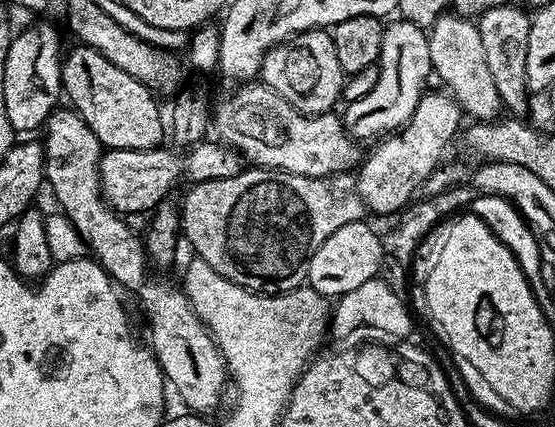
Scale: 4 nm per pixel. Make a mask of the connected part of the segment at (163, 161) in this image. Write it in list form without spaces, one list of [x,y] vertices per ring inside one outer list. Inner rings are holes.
[[[204,139],[188,150],[189,157],[180,157],[172,148],[156,149],[105,149],[101,159],[101,191],[113,209],[122,215],[148,214],[168,192],[175,189],[181,176],[189,169],[189,181],[218,181],[240,173],[242,158],[236,149],[216,140]],[[217,144],[217,145],[216,145]],[[173,152],[173,153],[172,153]]]

